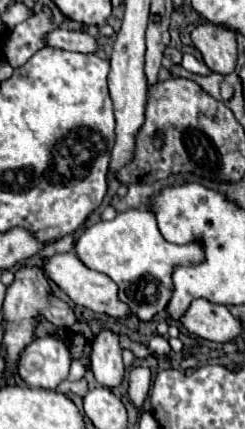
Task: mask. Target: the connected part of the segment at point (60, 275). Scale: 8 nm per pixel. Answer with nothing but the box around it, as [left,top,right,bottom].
[43,252,133,320]

